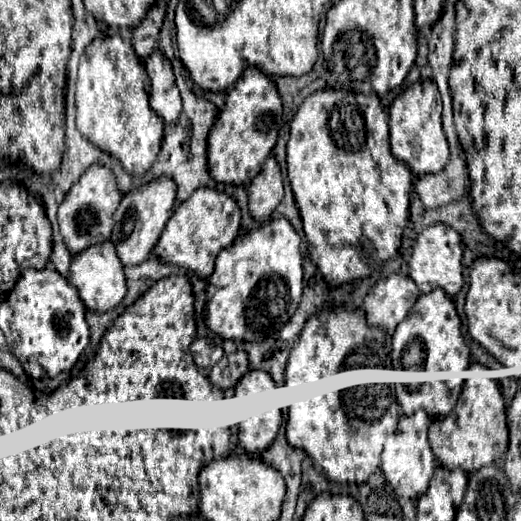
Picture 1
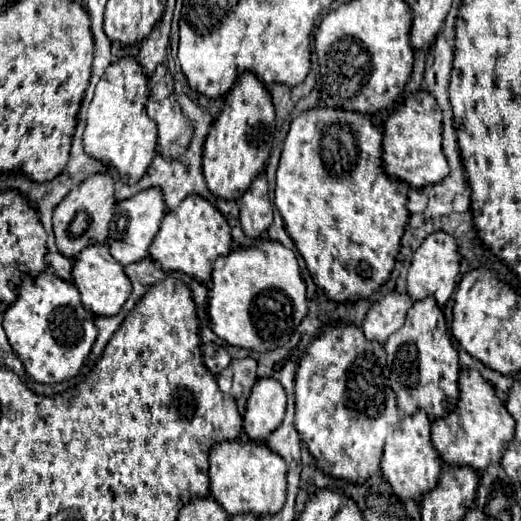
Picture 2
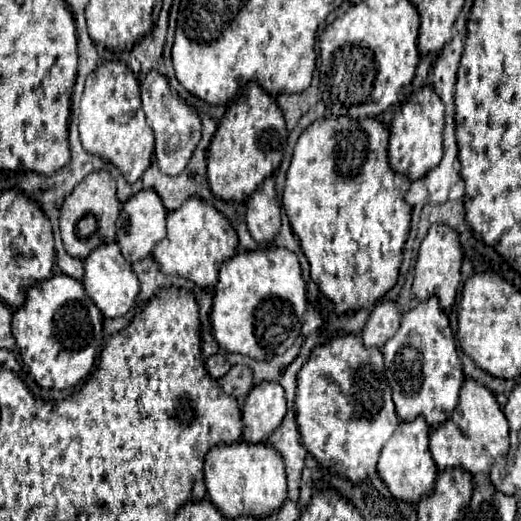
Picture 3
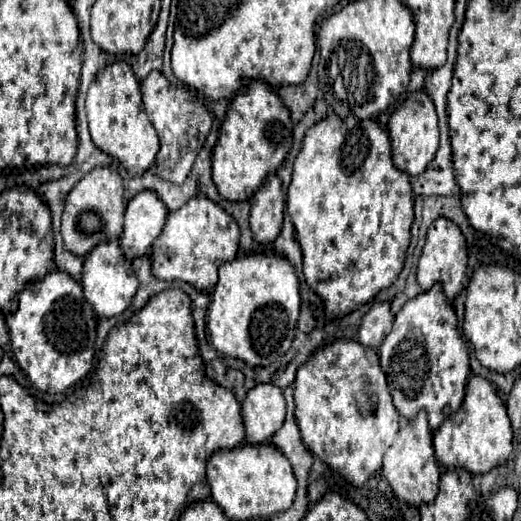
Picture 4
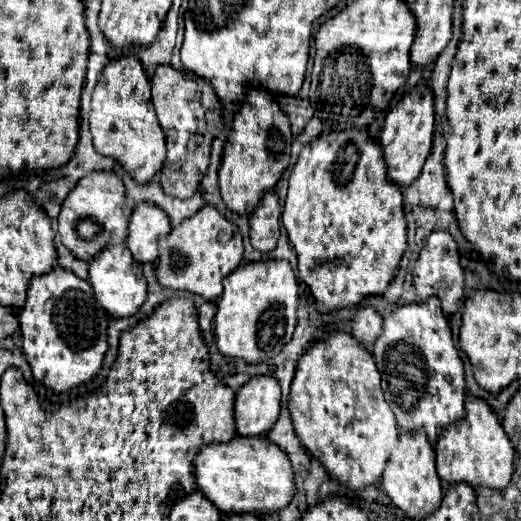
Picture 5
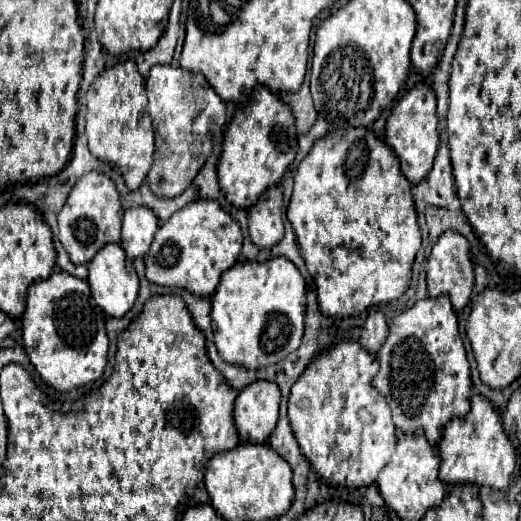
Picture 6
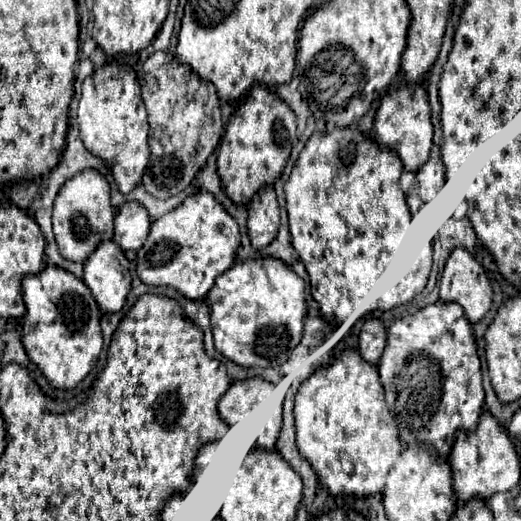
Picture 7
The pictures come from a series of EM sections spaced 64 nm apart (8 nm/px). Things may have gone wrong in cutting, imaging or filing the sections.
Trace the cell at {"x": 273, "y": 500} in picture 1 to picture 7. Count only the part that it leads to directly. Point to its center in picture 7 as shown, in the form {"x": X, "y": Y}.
{"x": 260, "y": 494}

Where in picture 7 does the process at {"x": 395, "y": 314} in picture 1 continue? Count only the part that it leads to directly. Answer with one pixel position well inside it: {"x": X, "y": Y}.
{"x": 373, "y": 335}

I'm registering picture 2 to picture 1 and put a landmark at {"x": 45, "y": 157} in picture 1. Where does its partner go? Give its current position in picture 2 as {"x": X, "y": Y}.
{"x": 47, "y": 168}

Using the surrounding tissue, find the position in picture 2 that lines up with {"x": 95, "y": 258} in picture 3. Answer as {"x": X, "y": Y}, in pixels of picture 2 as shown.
{"x": 87, "y": 258}

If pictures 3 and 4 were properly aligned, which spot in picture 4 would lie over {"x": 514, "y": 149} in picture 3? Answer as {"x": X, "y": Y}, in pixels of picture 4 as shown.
{"x": 509, "y": 152}

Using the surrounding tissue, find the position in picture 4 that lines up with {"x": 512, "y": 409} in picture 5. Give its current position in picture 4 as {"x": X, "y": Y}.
{"x": 515, "y": 394}

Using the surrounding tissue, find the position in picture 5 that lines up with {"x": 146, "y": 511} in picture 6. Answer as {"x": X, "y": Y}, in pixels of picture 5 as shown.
{"x": 138, "y": 508}

